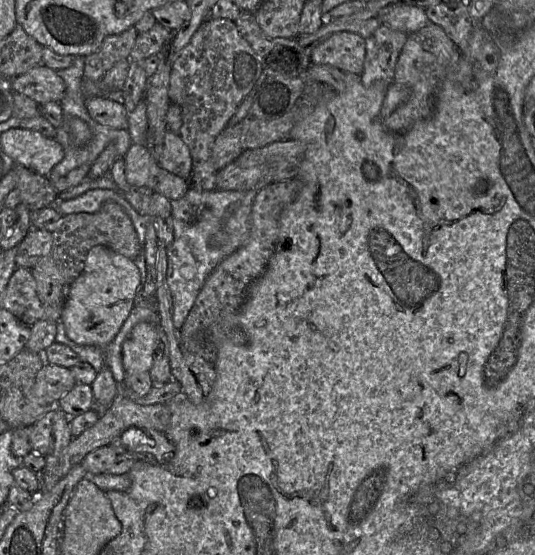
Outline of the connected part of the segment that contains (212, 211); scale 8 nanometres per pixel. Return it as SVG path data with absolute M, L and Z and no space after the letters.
M192 185L186 194L171 201L174 223L174 238L167 247L167 283L173 299L173 323L181 329L209 274L227 256L238 250L247 241L251 228L252 204L257 191L198 190Z

